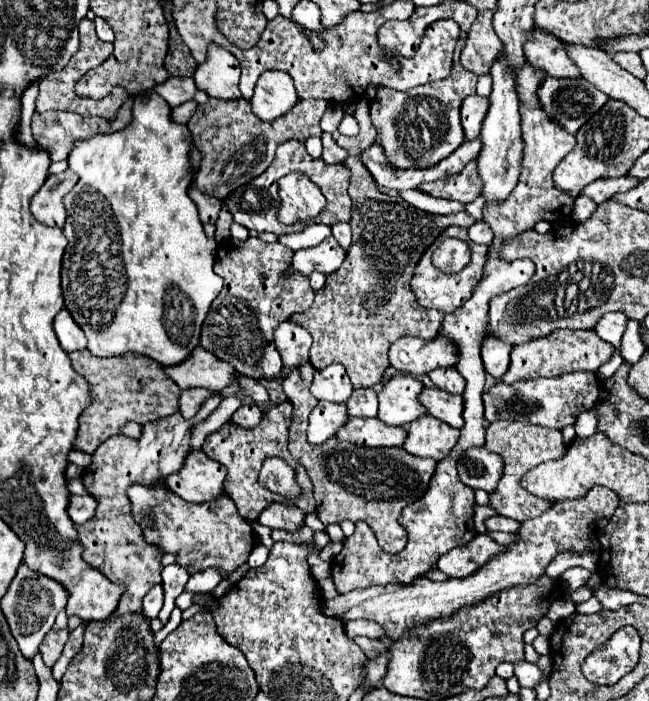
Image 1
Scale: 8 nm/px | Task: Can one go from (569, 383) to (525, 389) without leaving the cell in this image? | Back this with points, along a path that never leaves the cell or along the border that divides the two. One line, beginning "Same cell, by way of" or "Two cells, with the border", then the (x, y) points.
Same cell, by way of (550, 382), (538, 392)

